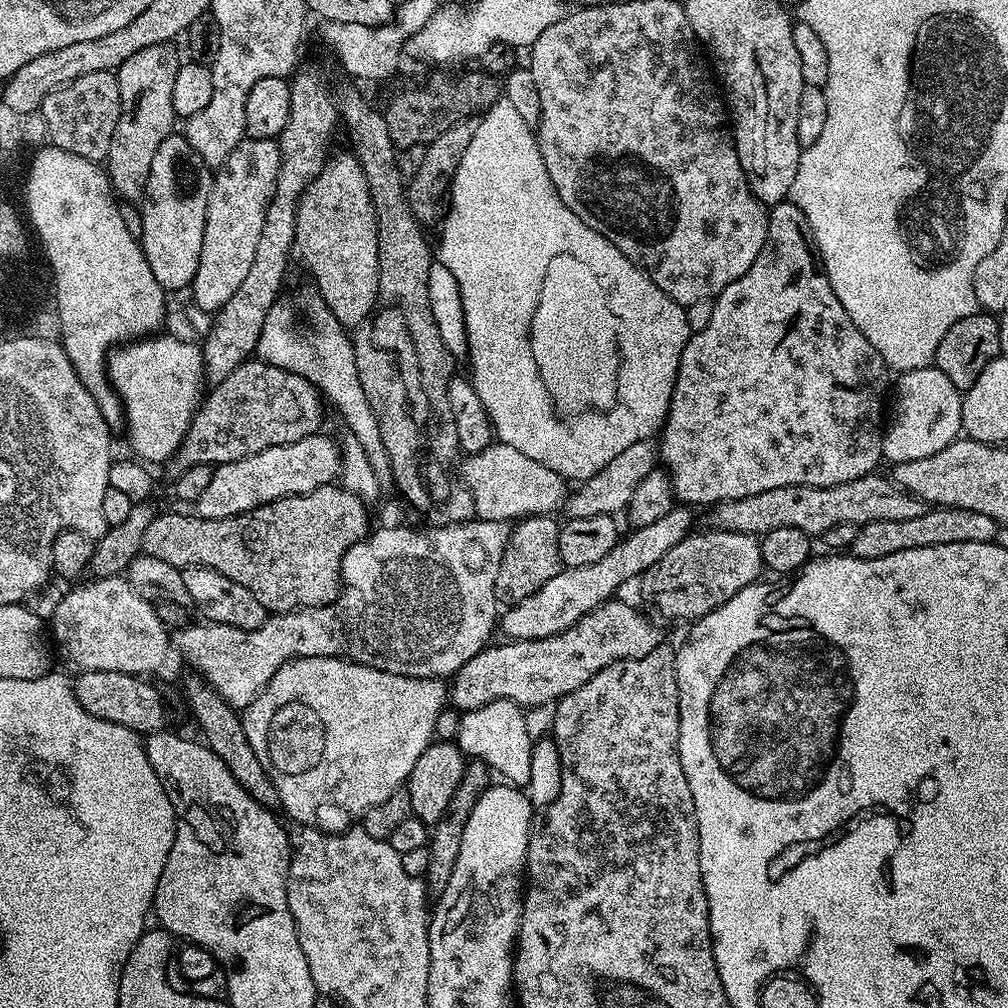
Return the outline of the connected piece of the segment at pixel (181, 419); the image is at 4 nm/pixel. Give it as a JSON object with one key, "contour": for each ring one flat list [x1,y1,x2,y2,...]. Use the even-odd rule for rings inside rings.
{"contour":[[153,334,117,347,106,365,108,379,124,405,126,433,137,452,133,453,149,465,163,465,171,460,180,448,206,392,201,345,164,335]]}

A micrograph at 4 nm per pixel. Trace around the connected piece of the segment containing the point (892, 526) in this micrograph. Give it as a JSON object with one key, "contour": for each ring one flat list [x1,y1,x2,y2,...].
{"contour":[[933,507,918,518,905,518,903,522,870,522,857,527,851,555,869,560,886,558,886,554,898,554,898,550,914,550,922,546,942,546,950,542,986,542,996,539,997,523,990,514,978,514,978,510]]}

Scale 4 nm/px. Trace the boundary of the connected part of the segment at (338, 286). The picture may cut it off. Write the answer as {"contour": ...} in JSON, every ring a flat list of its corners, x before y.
{"contour":[[351,151,340,152,336,157,325,159,324,168,302,194,296,206,295,251,300,252,310,275,316,279,315,291,324,299,324,307,330,309,334,318,345,330,356,330,372,315,372,307,378,298,378,222,366,186,366,174]]}

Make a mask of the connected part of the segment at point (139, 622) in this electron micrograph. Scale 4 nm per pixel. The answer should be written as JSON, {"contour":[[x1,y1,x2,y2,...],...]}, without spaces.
{"contour":[[123,575,105,576,93,579,91,582,93,584,86,584,82,588,66,593,57,602,56,609,52,612,52,624,50,620,50,636,54,641,55,651,59,655,61,652,65,662,73,664,77,673,114,670,147,677,152,674,148,672,158,671,168,660,170,632,159,620,153,601,142,598,142,594,133,590]]}

